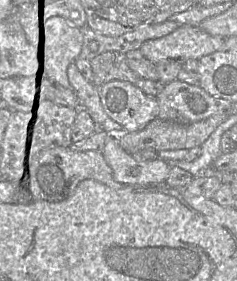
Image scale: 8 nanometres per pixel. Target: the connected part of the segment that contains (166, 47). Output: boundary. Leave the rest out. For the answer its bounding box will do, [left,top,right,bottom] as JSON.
[139,25,220,65]

